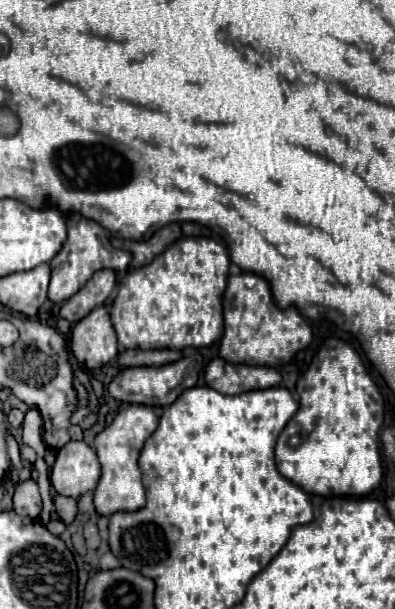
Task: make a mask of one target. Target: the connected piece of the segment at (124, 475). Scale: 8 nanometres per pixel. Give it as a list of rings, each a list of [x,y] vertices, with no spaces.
[[[128,406],[120,410],[114,422],[96,436],[94,448],[102,464],[102,476],[94,490],[94,506],[98,514],[110,516],[120,510],[132,512],[132,510],[140,510],[146,504],[144,486],[138,470],[138,456],[146,438],[156,430],[156,426],[158,426],[158,416],[150,406]]]

